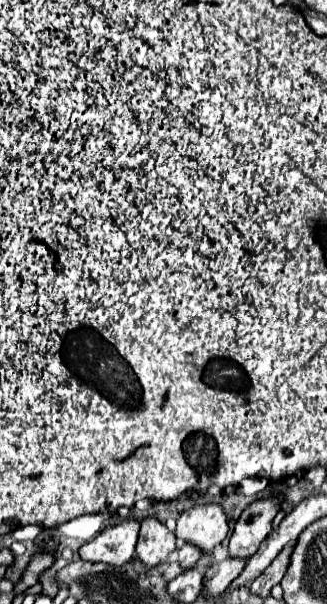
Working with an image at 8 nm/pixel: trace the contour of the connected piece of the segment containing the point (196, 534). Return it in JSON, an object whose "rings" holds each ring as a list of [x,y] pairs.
{"rings":[[[195,505],[181,513],[175,535],[179,543],[191,543],[207,555],[225,541],[227,517],[219,505]]]}

